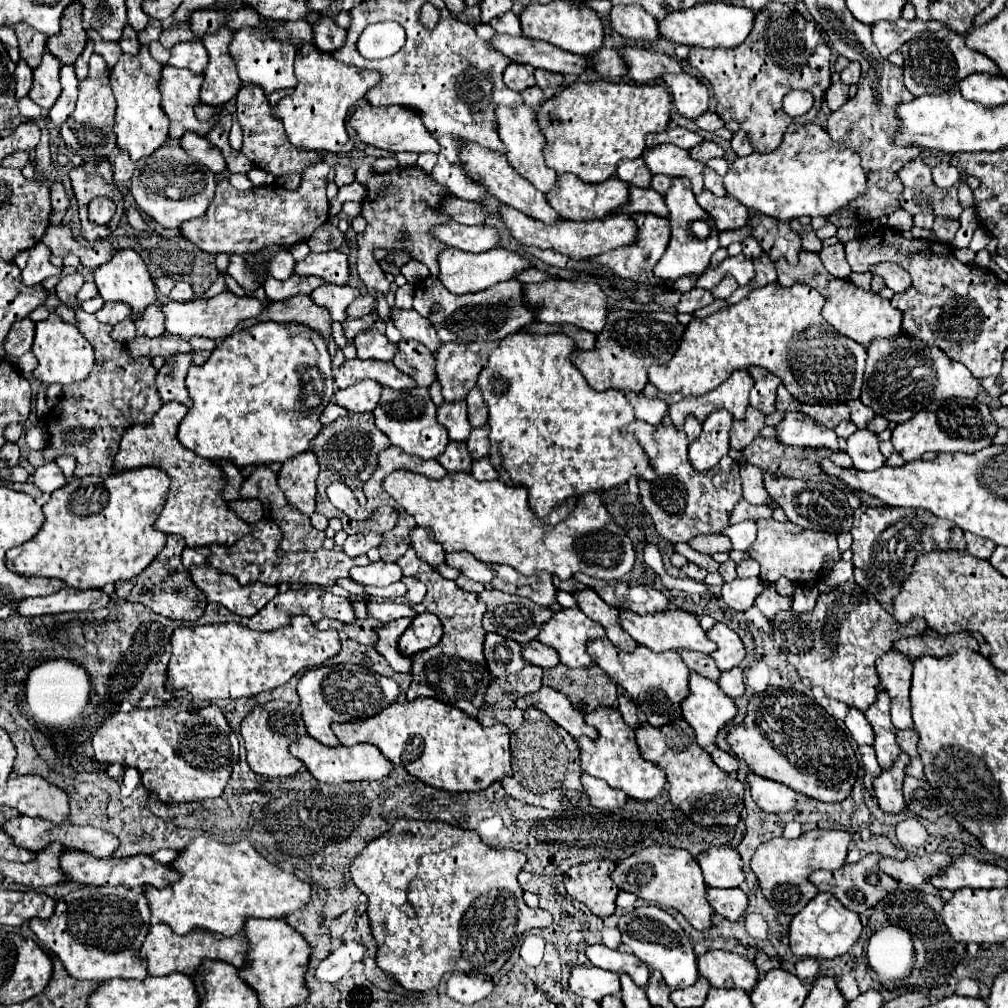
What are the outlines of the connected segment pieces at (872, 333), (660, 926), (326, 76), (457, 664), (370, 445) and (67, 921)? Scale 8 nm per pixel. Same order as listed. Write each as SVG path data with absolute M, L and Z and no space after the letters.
M802 250L802 256L798 256L798 264L790 266L786 260L776 260L776 272L778 272L778 284L780 286L792 286L796 282L808 284L816 288L824 296L824 308L822 316L828 324L832 324L840 334L860 342L862 346L868 346L874 338L894 338L900 334L900 322L902 322L902 312L890 304L890 300L856 288L850 280L842 280L832 276L820 262L818 254Z
M646 906L636 908L634 912L628 912L620 918L618 928L622 932L622 944L638 956L650 970L658 970L664 978L664 982L672 988L688 988L698 980L698 968L696 968L696 956L692 950L692 944L686 936L686 932L680 928L680 924L662 908L658 906Z
M306 44L306 48L298 50L294 72L298 84L294 92L282 98L278 104L272 106L272 116L282 120L288 140L304 150L322 150L322 152L350 152L354 142L346 132L346 116L350 106L354 106L368 88L378 84L380 72L376 70L358 70L354 66L342 64L334 60L332 54L320 52L316 46Z
M408 548L406 554L396 560L396 564L402 568L402 574L414 576L426 584L428 592L422 604L426 606L428 612L440 618L442 630L444 630L438 646L416 652L412 656L412 684L406 694L408 700L414 700L418 696L432 696L476 718L482 708L488 684L492 682L492 676L486 668L484 652L482 652L484 636L486 636L482 628L482 616L486 612L486 604L482 604L476 594L458 588L454 580L444 580L434 568L430 568L430 564L426 564L424 560L418 560L412 548Z
M370 412L364 414L348 414L344 418L338 418L336 422L324 426L320 430L320 434L314 438L312 444L312 452L318 458L320 464L320 474L316 478L316 486L318 486L318 494L316 494L316 512L324 514L326 518L332 516L340 516L340 512L336 508L332 508L328 496L326 496L326 488L332 482L344 482L346 486L352 488L352 492L356 494L356 498L360 502L366 502L364 498L364 482L368 480L368 476L376 470L378 466L378 452L386 450L390 446L390 440L386 434L382 434L376 424L374 424L374 416Z
M86 886L66 894L48 920L30 920L32 932L52 950L78 980L112 980L148 976L146 962L140 958L140 946L150 930L150 908L144 894L136 894L124 886Z

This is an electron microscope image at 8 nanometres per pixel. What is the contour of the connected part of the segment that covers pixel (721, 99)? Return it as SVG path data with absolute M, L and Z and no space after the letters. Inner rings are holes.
M772 2L756 14L750 36L738 48L724 50L692 46L686 60L710 82L720 118L724 122L738 122L758 152L772 152L778 148L790 124L814 122L822 96L832 84L830 54L830 48L812 22L788 4ZM796 88L812 92L814 106L806 114L792 118L784 112L782 98Z

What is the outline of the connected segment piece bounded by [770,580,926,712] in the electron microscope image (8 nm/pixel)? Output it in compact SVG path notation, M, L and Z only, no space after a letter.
M848 580L826 594L822 592L810 612L794 612L792 608L778 612L778 616L770 620L770 626L774 642L802 678L810 680L814 686L822 686L828 698L840 700L862 712L876 700L880 690L874 664L876 658L886 654L894 640L926 632L926 620L920 616L910 624L898 624L894 616L876 600L870 600L854 580Z

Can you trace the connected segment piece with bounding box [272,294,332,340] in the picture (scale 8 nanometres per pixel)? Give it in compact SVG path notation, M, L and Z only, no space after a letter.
M294 296L284 302L272 302L272 320L286 324L286 322L296 322L296 324L306 324L308 328L314 328L324 340L330 338L330 314L326 308L316 306L310 296Z

